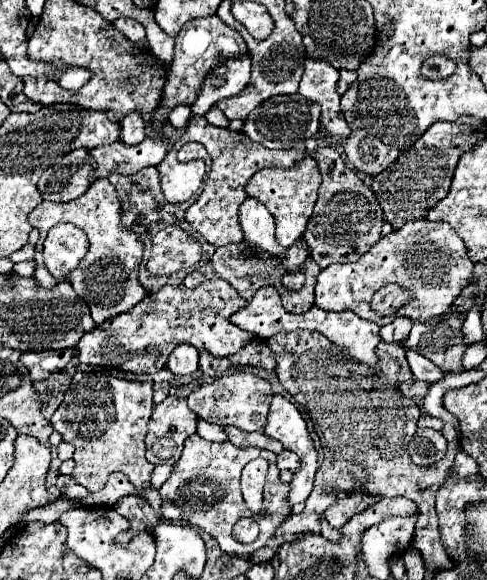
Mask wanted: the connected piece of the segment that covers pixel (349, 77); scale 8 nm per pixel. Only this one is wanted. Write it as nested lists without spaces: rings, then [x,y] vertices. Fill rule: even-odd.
[[[341,69],[339,71],[339,83],[337,83],[337,93],[339,95],[343,95],[345,93],[345,89],[355,81],[355,77],[357,77],[357,73],[355,71],[347,71],[347,69]]]

